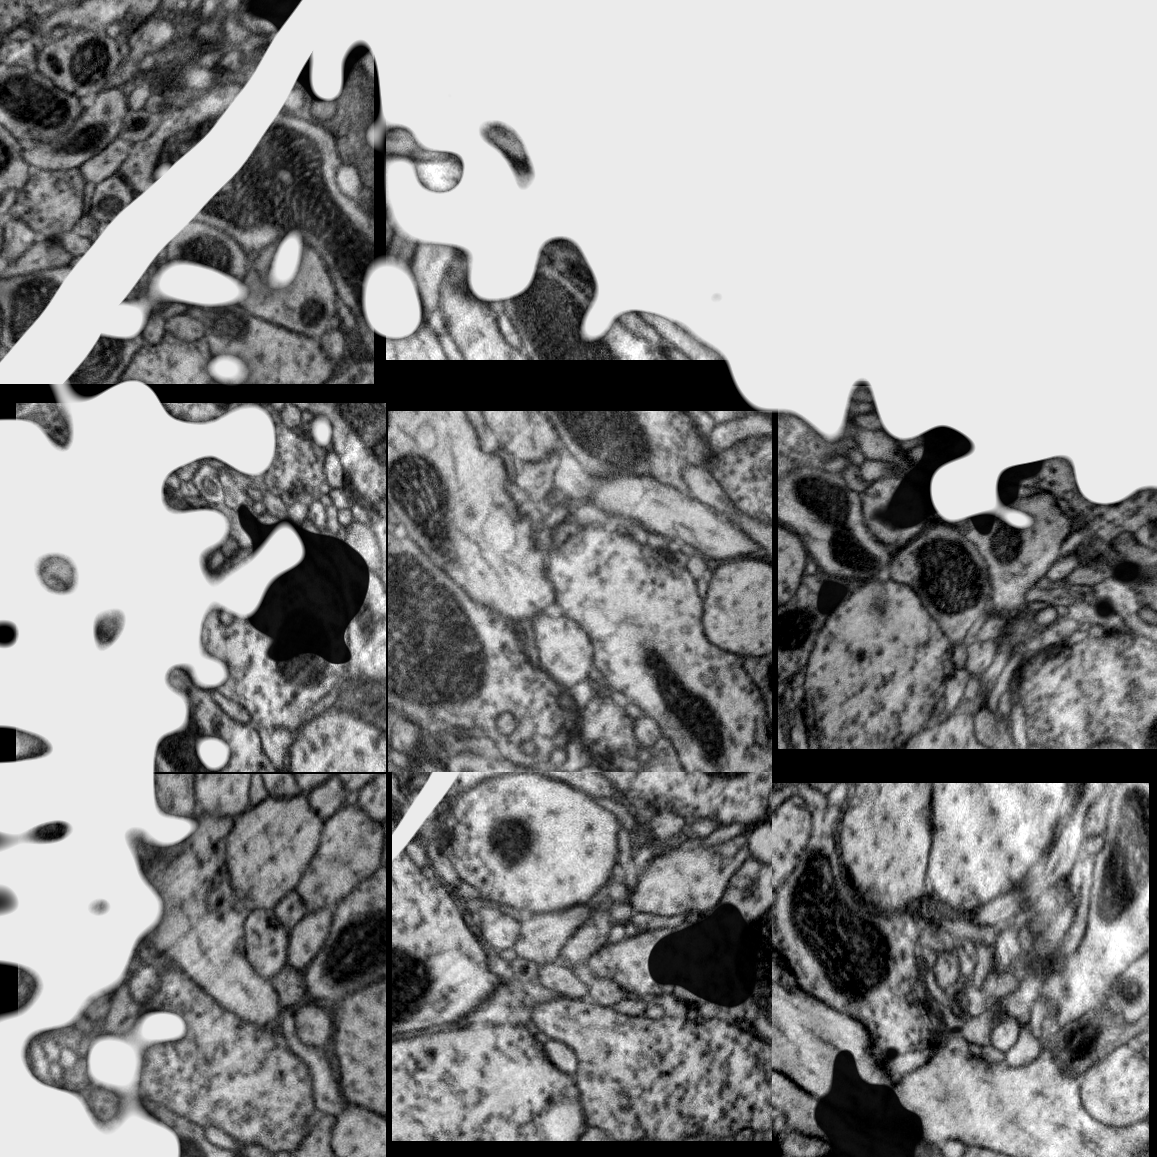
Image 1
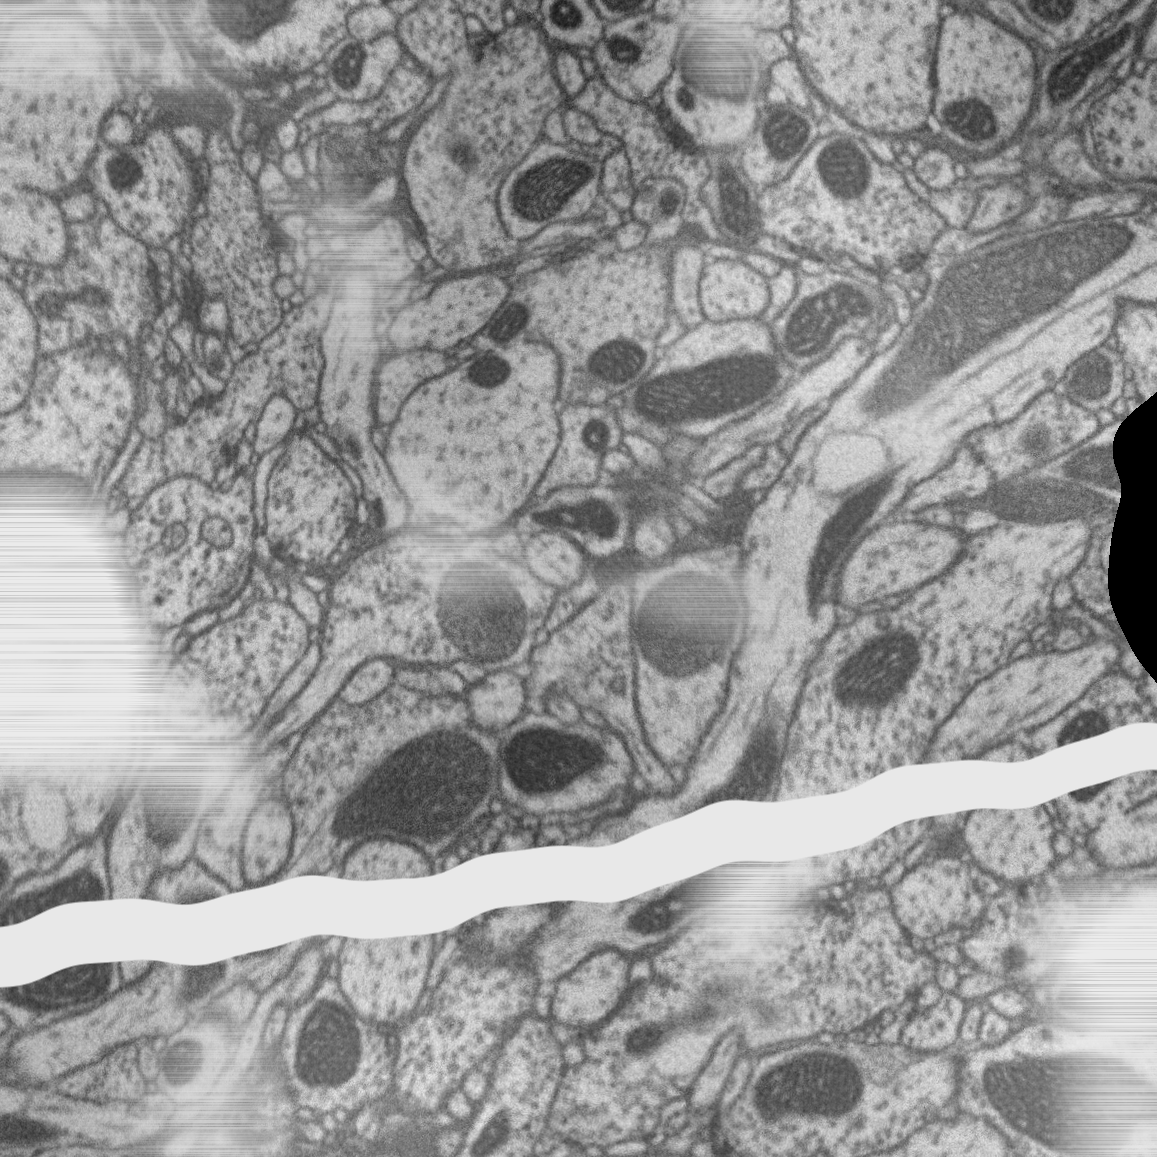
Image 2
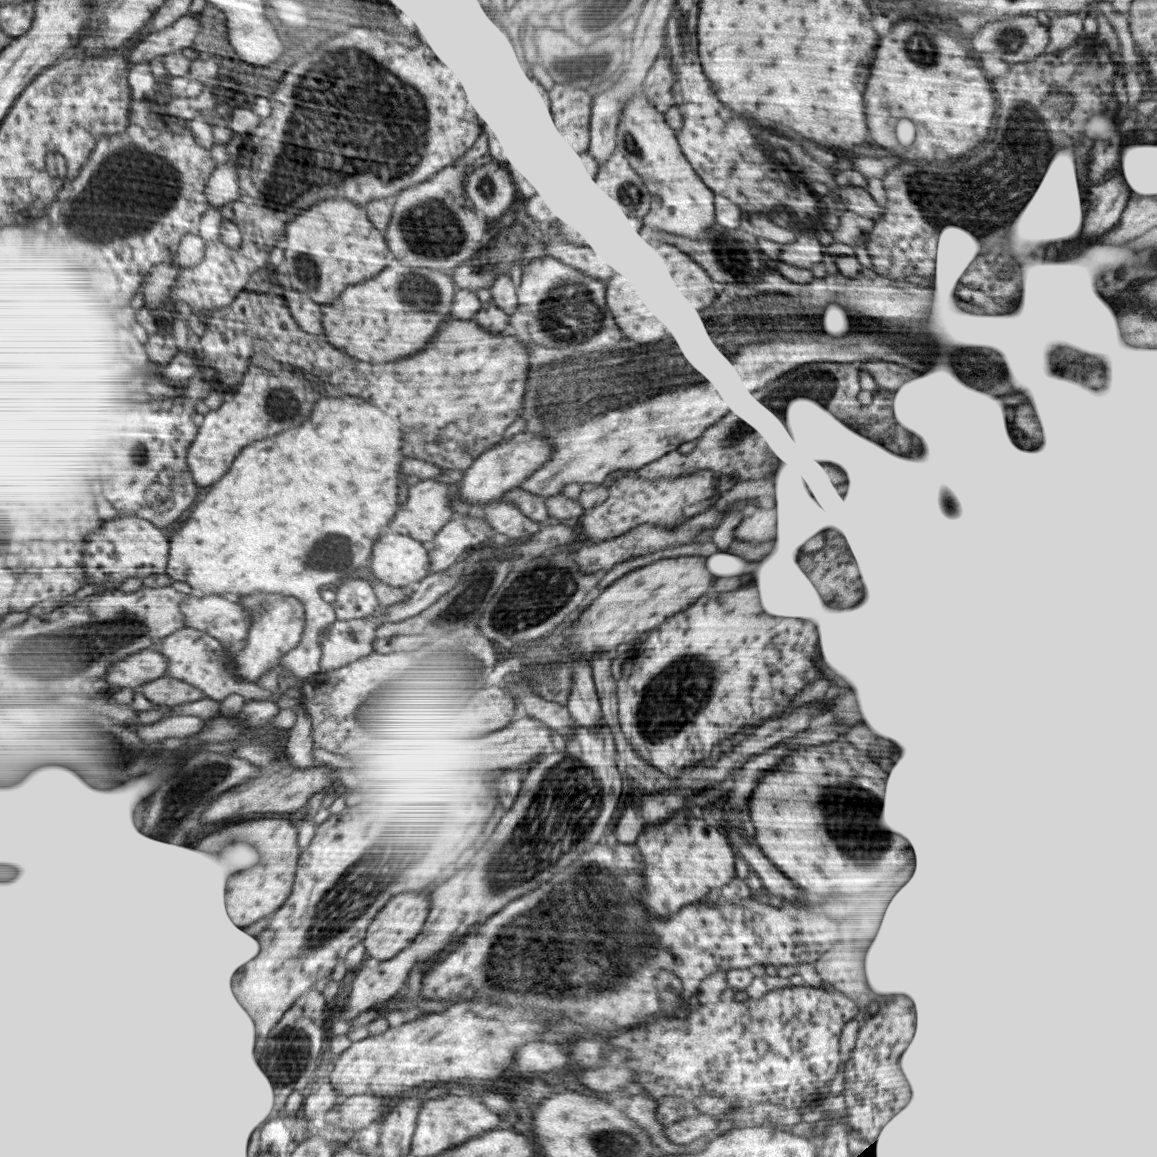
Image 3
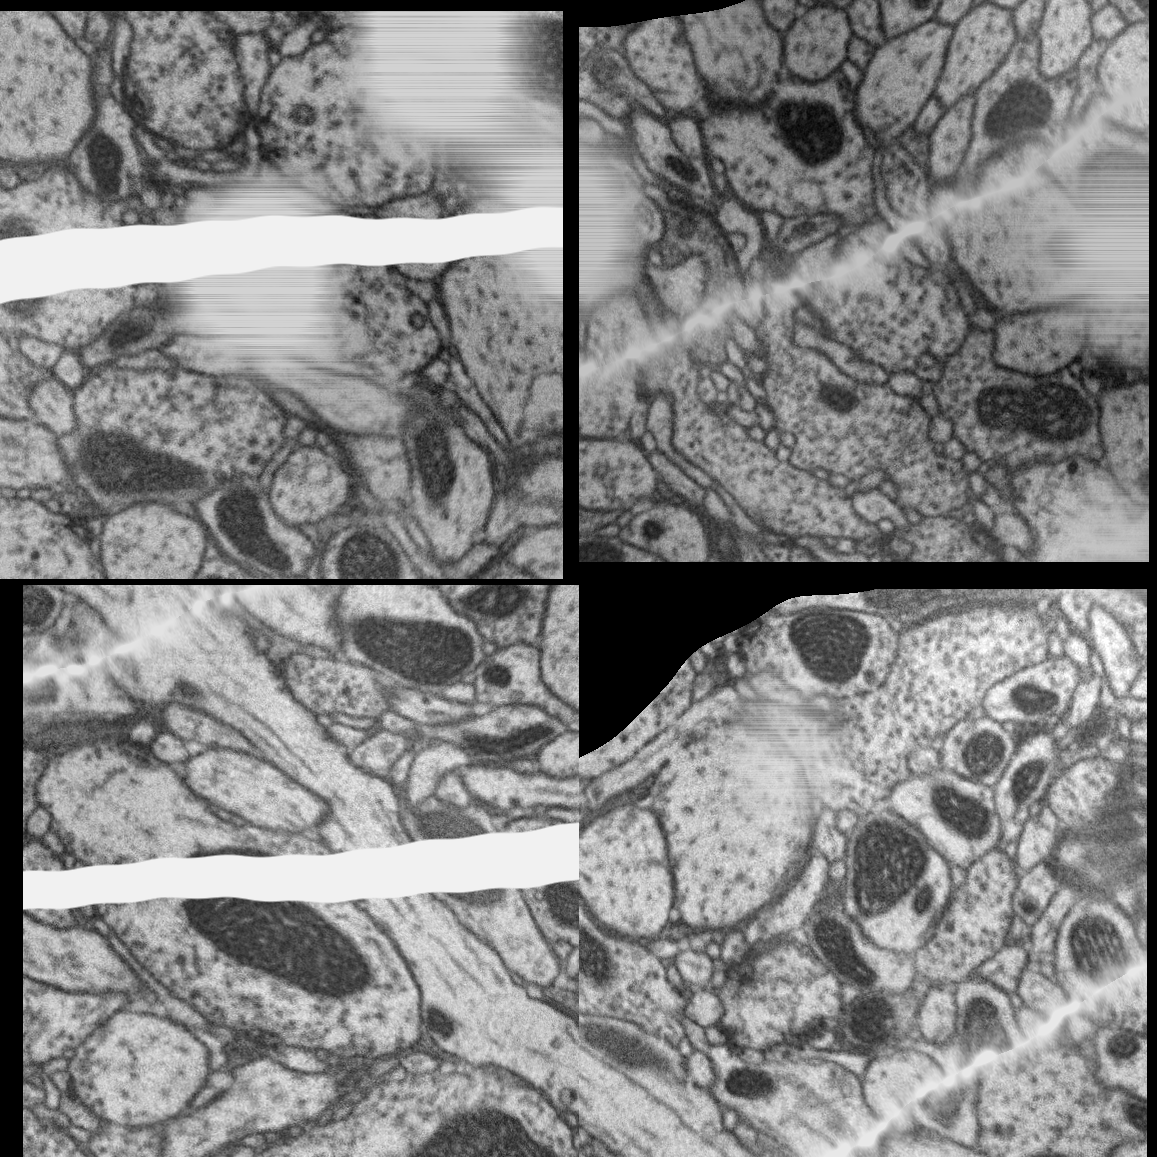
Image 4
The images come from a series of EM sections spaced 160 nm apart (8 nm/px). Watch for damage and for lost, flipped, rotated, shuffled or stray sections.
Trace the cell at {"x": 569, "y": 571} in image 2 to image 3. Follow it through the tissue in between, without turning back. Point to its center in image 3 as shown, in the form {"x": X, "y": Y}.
{"x": 401, "y": 559}

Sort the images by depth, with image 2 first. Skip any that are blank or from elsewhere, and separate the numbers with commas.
2, 4, 1, 3

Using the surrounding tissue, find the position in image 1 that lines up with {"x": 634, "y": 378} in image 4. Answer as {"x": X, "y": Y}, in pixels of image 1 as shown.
{"x": 333, "y": 272}

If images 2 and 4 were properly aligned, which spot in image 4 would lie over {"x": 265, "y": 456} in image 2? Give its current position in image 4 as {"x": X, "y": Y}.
{"x": 232, "y": 39}

